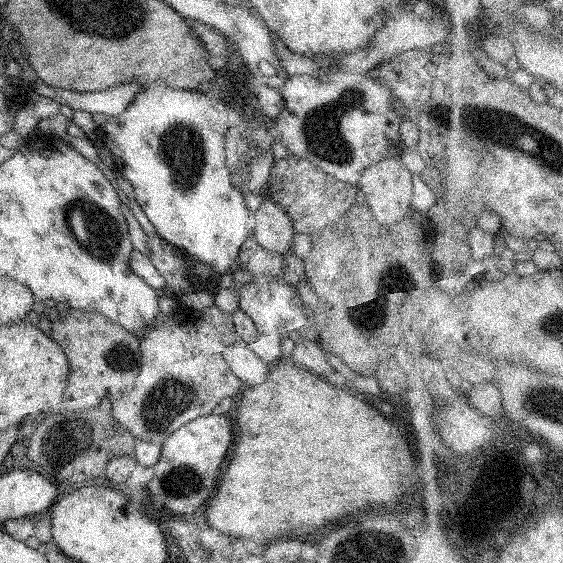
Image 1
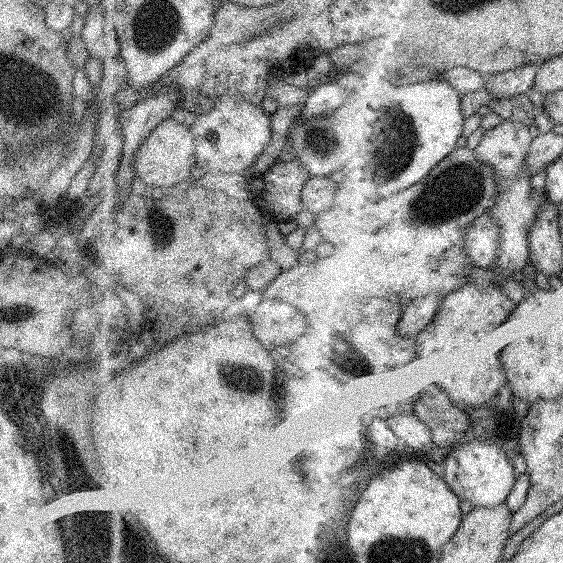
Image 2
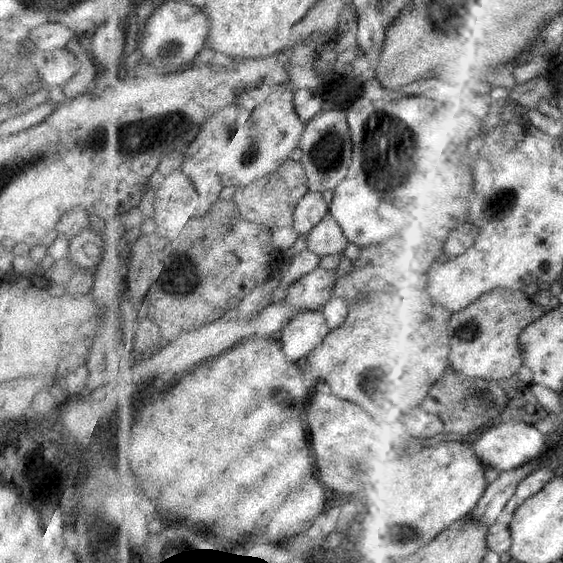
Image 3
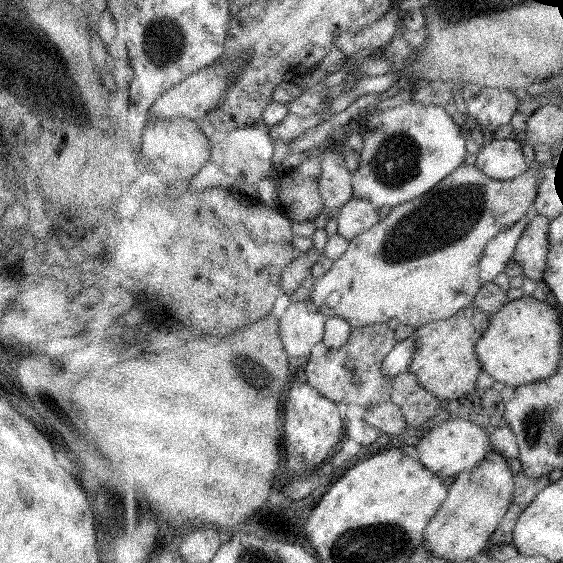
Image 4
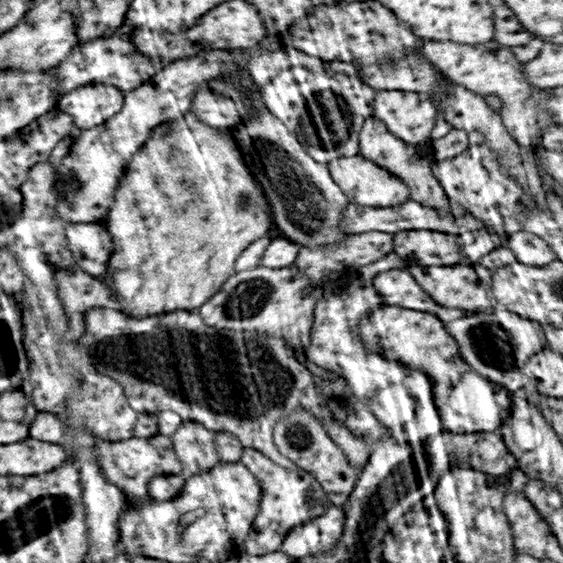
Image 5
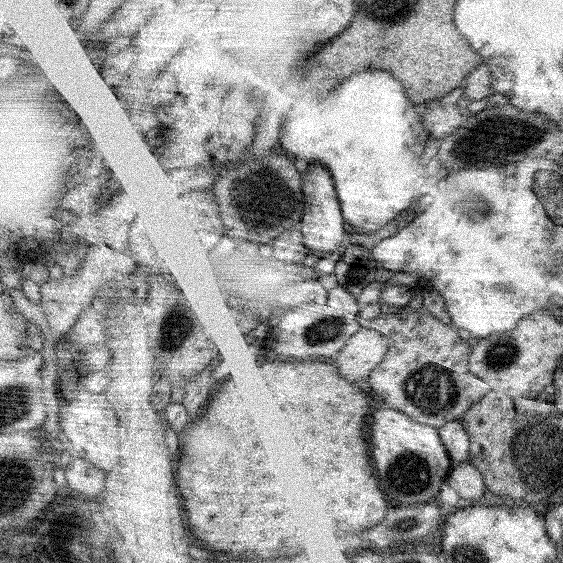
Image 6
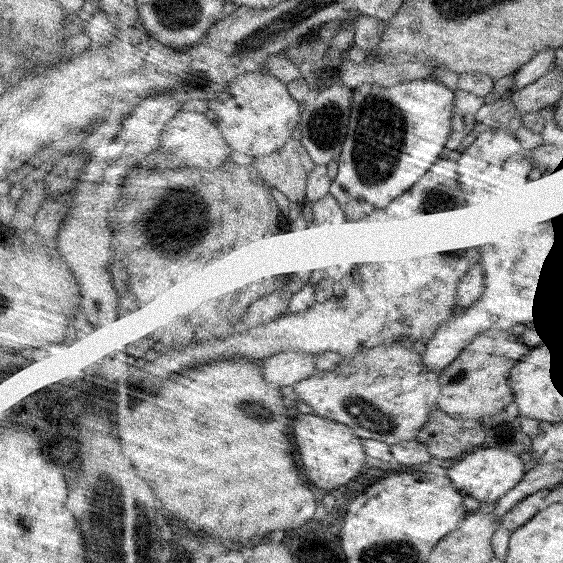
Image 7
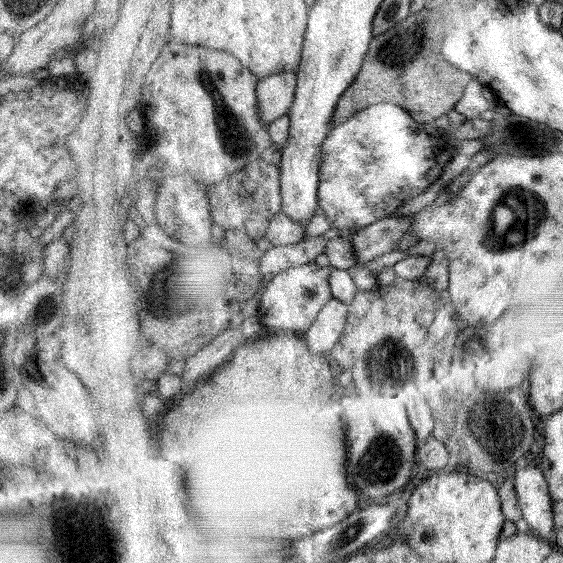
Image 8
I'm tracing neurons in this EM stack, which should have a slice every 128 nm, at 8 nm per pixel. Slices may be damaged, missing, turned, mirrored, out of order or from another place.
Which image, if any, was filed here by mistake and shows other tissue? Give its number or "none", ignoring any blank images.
5

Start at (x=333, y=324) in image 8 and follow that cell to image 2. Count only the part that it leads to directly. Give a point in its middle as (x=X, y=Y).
(x=278, y=323)

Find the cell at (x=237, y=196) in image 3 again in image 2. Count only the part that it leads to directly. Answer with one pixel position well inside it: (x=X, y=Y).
(x=277, y=196)

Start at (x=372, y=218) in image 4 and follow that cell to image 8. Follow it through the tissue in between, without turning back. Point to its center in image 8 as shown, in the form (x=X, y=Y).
(x=280, y=259)

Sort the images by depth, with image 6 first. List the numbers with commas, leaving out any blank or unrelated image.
6, 8, 1, 3, 7, 2, 4

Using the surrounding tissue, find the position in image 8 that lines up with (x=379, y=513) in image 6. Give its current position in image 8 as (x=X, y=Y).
(x=354, y=511)

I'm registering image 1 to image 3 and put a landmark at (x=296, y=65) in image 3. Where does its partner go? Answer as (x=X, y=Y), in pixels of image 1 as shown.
(x=284, y=62)

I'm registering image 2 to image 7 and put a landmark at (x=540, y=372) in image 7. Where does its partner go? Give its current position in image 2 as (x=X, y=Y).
(x=541, y=349)

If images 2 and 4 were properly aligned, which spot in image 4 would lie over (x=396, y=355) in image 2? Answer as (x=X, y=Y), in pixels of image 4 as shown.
(x=396, y=378)

